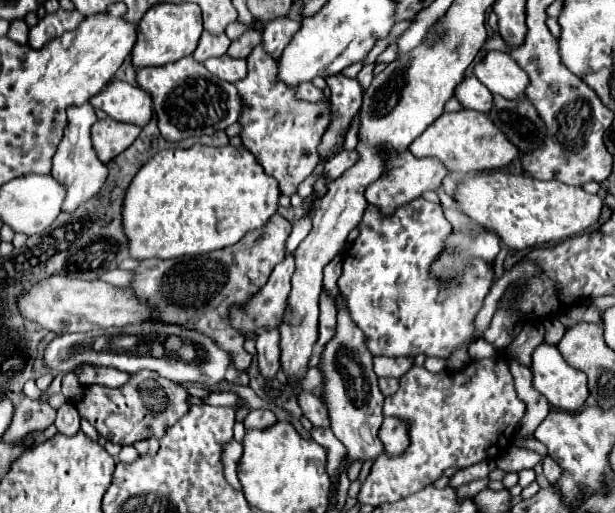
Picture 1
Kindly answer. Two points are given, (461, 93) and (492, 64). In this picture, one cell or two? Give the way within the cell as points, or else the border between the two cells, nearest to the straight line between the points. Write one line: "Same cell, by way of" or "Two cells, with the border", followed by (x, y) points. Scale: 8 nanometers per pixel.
Two cells, with the border (474, 75), (494, 95)

